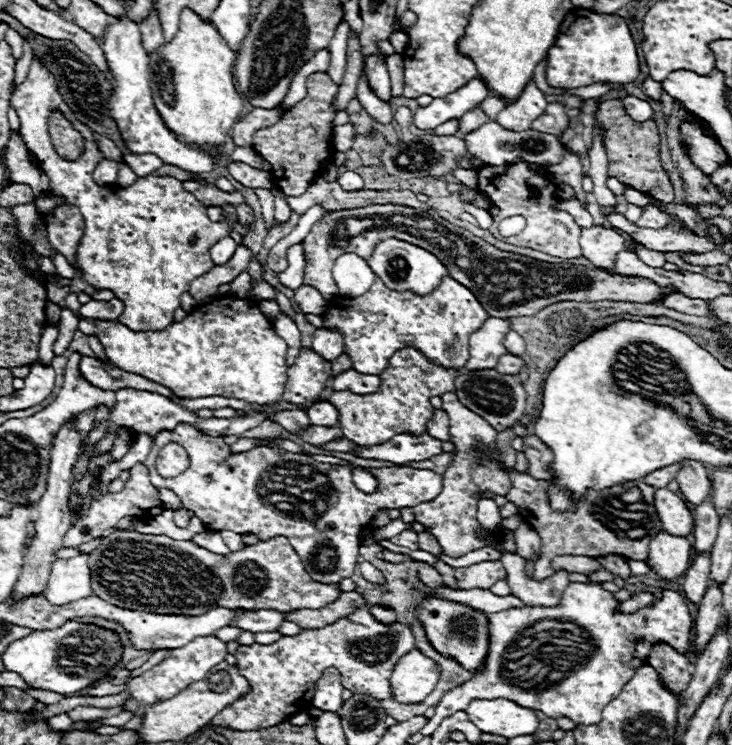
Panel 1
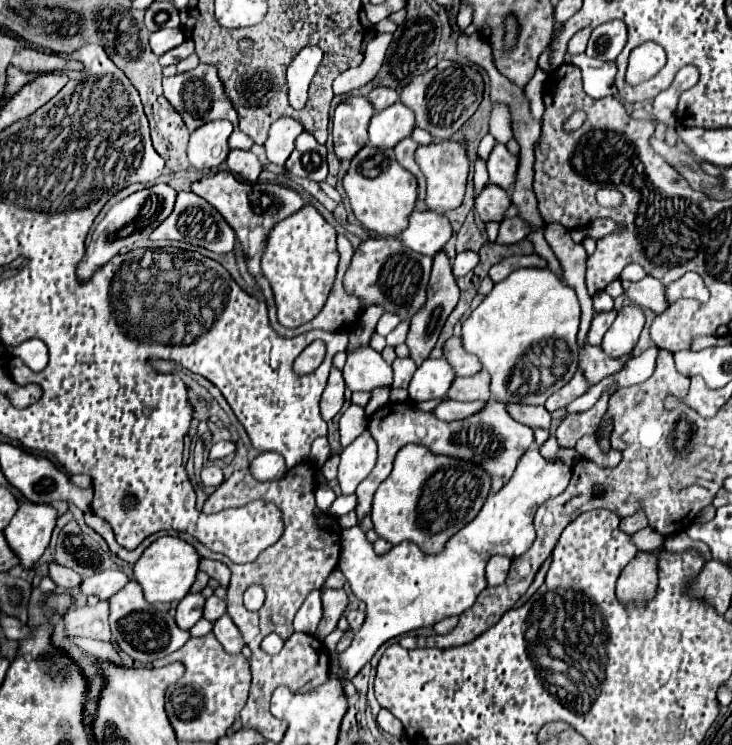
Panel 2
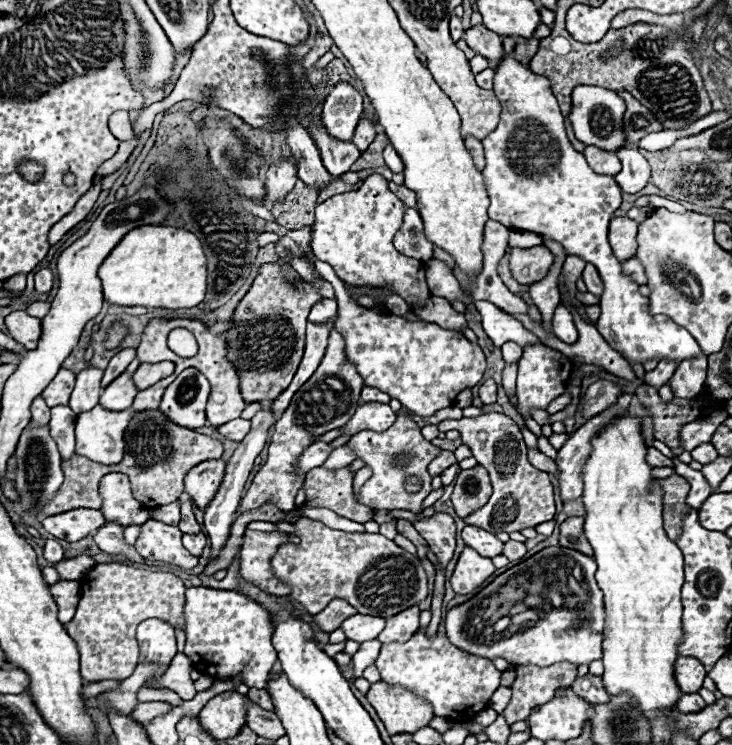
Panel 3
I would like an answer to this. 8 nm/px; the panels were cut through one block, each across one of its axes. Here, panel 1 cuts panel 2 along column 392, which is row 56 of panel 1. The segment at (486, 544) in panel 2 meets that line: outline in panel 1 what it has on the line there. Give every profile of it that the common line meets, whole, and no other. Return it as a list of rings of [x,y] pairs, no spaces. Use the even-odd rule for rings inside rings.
[[[574,8],[560,24],[558,36],[548,48],[546,80],[554,88],[580,88],[596,82],[628,84],[640,74],[636,46],[628,24],[618,14],[596,14],[586,8]]]

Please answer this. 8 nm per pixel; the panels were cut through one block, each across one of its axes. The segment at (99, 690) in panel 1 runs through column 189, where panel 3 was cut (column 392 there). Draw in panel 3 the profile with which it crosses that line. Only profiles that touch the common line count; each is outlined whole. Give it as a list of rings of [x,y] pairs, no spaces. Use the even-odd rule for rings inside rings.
[[[440,624],[438,634],[430,640],[426,630],[418,630],[412,640],[404,644],[384,644],[376,660],[382,682],[402,686],[416,696],[424,698],[436,716],[464,721],[474,717],[480,710],[488,708],[494,690],[500,686],[500,670],[486,658],[472,656],[452,646],[446,638],[444,624]]]

